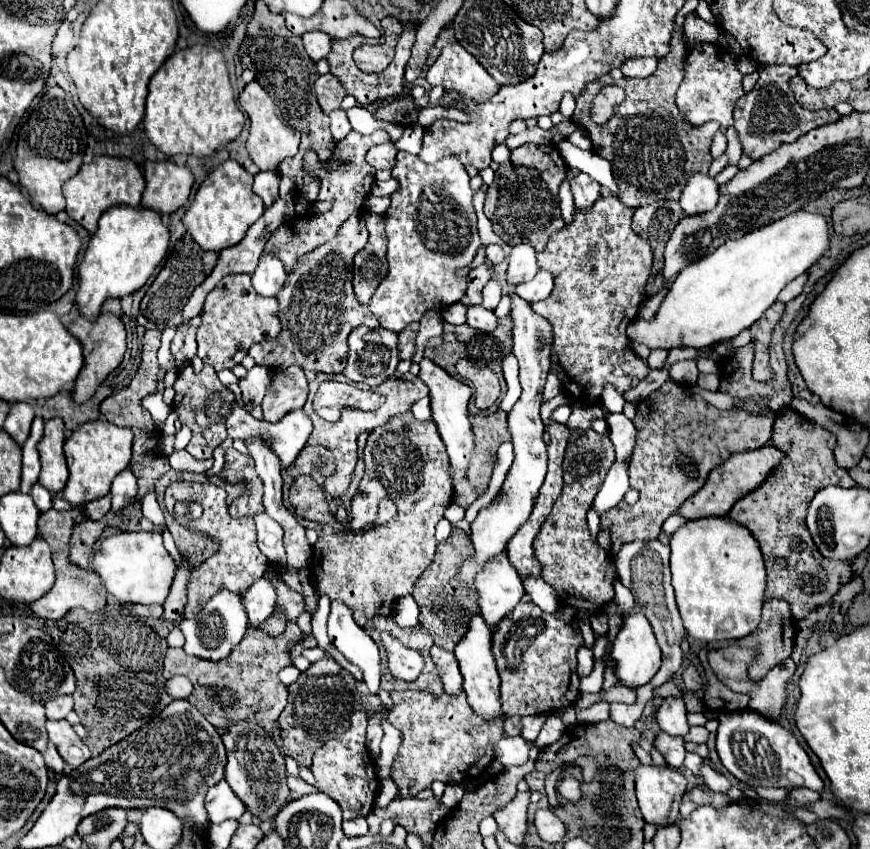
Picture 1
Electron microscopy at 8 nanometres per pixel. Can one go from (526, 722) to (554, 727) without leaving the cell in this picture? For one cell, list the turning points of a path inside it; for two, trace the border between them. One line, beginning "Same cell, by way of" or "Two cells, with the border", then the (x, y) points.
Two cells, with the border (536, 741), (537, 736), (539, 736), (541, 728), (543, 727), (543, 724), (545, 724), (545, 722), (547, 721), (549, 714)

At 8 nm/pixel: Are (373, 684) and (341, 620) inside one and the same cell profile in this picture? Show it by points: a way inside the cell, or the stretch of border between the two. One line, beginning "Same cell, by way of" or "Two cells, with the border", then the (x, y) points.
Same cell, by way of (363, 652)

